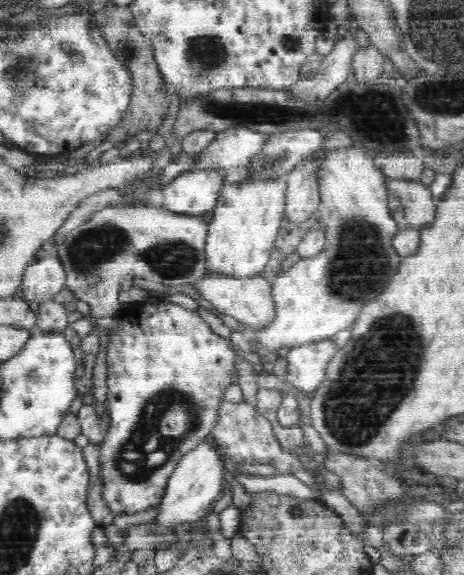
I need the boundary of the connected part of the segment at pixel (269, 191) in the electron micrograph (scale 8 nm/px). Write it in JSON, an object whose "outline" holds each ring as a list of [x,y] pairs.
{"outline":[[[245,179],[237,184],[224,182],[208,224],[204,246],[206,272],[209,275],[249,278],[264,270],[281,226],[286,206],[286,186],[284,179]]]}

